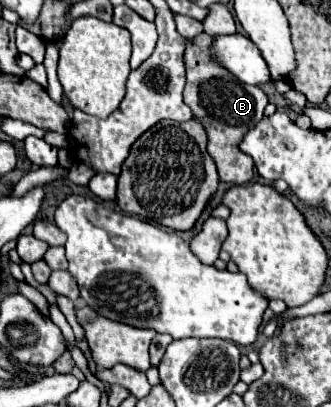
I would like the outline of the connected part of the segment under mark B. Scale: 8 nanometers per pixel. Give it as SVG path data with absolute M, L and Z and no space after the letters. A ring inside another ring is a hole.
M206 33L188 39L186 43L186 89L184 89L184 103L192 109L192 115L204 125L208 135L208 153L218 167L220 181L232 185L246 185L252 181L254 163L250 155L240 151L242 137L256 127L256 123L264 117L264 107L268 105L268 97L260 87L246 85L228 71L222 71L216 63L210 63L210 55L206 55L206 47L210 47L210 37Z

